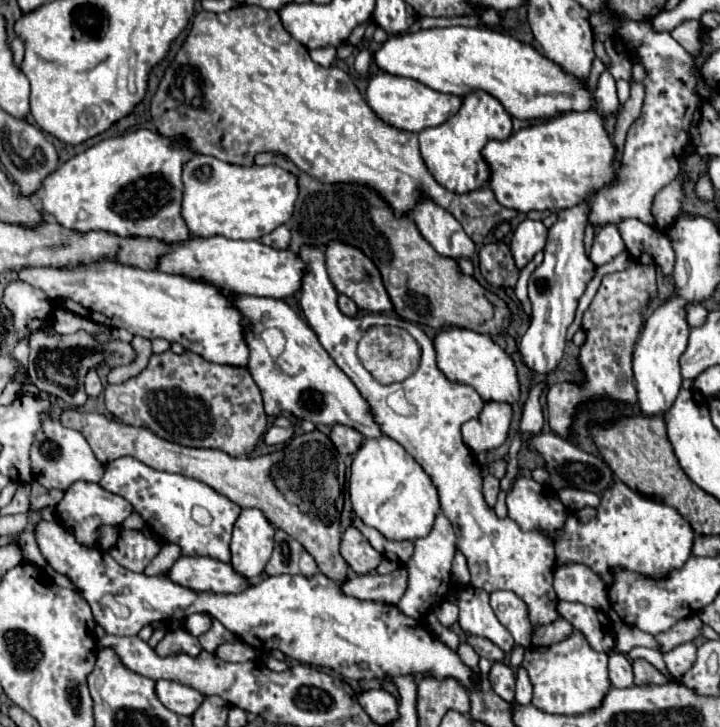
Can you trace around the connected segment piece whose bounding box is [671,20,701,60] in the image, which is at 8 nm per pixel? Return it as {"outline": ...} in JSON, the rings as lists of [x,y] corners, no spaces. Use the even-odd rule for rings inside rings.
{"outline":[[[687,20],[685,24],[679,24],[673,32],[671,32],[671,36],[693,56],[693,60],[697,60],[697,56],[699,56],[699,48],[701,48],[701,44],[699,44],[699,40],[697,40],[697,28],[699,28],[701,24],[697,22],[697,20]]]}

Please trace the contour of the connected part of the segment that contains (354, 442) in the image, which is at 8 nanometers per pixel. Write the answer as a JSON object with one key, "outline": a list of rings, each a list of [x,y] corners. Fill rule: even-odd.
{"outline":[[[335,424],[331,428],[329,438],[333,440],[333,444],[339,450],[339,454],[349,454],[349,456],[355,454],[363,444],[363,436],[357,430],[353,430],[349,426],[341,426],[341,424]]]}

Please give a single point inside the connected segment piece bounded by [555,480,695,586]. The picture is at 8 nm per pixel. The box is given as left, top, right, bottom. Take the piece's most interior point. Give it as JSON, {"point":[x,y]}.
{"point":[632,530]}

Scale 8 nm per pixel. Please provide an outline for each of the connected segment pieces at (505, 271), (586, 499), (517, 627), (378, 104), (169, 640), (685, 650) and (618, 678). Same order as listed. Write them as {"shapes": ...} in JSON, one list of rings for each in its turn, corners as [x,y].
{"shapes":[[[[503,242],[485,244],[479,252],[479,268],[483,278],[493,286],[515,286],[519,270],[513,264],[509,246]]],[[[565,488],[557,496],[565,504],[565,508],[571,510],[571,512],[575,512],[579,508],[585,508],[585,506],[593,506],[595,508],[599,504],[599,496],[597,494],[585,492],[585,490],[575,490],[575,488]]],[[[493,592],[491,594],[491,608],[501,624],[513,634],[515,644],[531,648],[531,622],[527,618],[527,608],[521,598],[513,592]]],[[[377,74],[367,88],[367,104],[373,108],[373,112],[383,118],[387,124],[393,124],[395,128],[409,130],[409,132],[421,132],[429,126],[439,126],[445,120],[449,120],[453,114],[461,108],[461,96],[437,92],[413,78],[393,76],[393,74]]],[[[171,630],[165,634],[163,642],[159,642],[155,652],[159,656],[169,656],[175,652],[187,652],[191,656],[197,656],[201,652],[201,646],[199,646],[197,638],[193,638],[187,630]]],[[[693,642],[681,644],[681,646],[665,652],[663,660],[665,660],[665,666],[667,666],[667,674],[673,676],[673,678],[681,678],[693,666],[695,652],[697,652],[697,646]]],[[[609,652],[609,680],[615,688],[629,688],[633,684],[631,662],[621,652]]]]}

